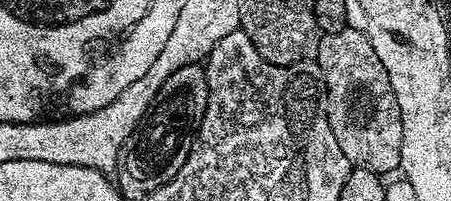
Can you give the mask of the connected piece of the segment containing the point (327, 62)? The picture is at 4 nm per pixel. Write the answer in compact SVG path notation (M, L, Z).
M350 28L325 34L319 39L317 61L323 73L329 128L333 128L337 145L352 167L369 168L380 176L398 171L403 143L401 108L397 96L393 96L389 76L381 60L377 60L377 52L373 52L373 44Z

